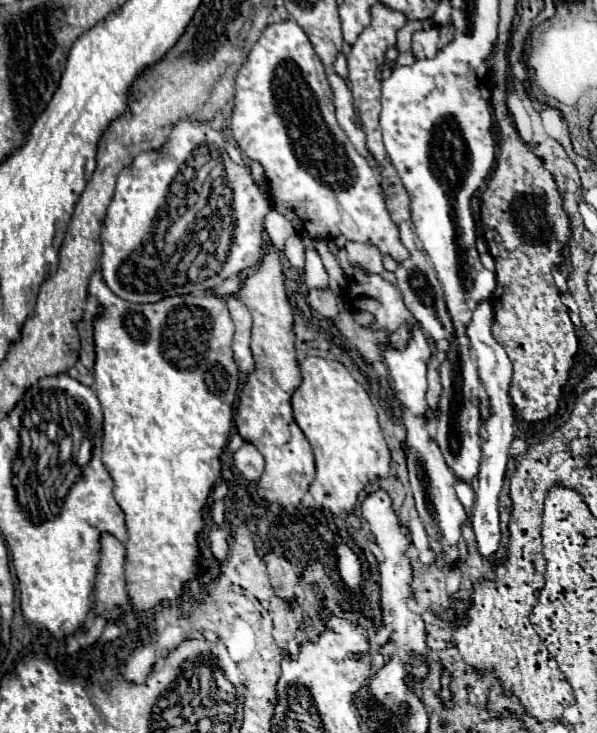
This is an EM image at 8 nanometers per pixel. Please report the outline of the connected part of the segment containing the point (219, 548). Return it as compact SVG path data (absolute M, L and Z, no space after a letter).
M214 528L210 534L210 542L212 542L212 554L216 558L224 560L228 554L228 530L226 528Z

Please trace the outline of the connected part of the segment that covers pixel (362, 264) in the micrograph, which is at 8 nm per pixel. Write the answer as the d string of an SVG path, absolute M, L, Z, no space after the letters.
M346 242L346 254L348 254L350 266L362 268L366 274L382 274L384 272L380 252L376 248L370 248L368 244Z

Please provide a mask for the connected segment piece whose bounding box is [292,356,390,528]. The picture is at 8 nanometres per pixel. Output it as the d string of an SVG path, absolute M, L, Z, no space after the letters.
M310 356L300 362L300 370L304 382L294 392L292 406L296 424L308 436L316 456L316 480L310 484L310 494L322 508L358 528L360 524L352 516L358 494L364 490L366 482L390 474L390 450L378 426L376 410L366 390L340 362Z

